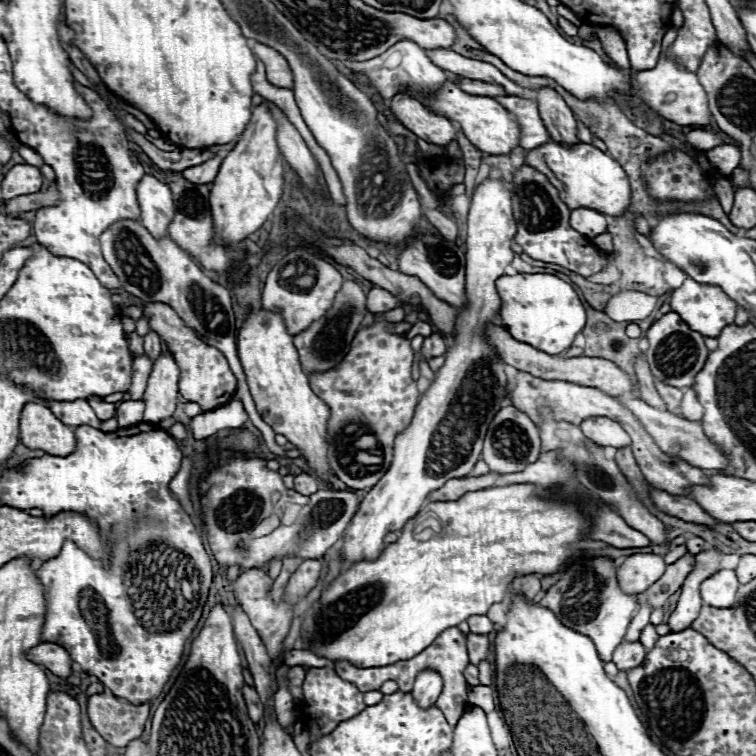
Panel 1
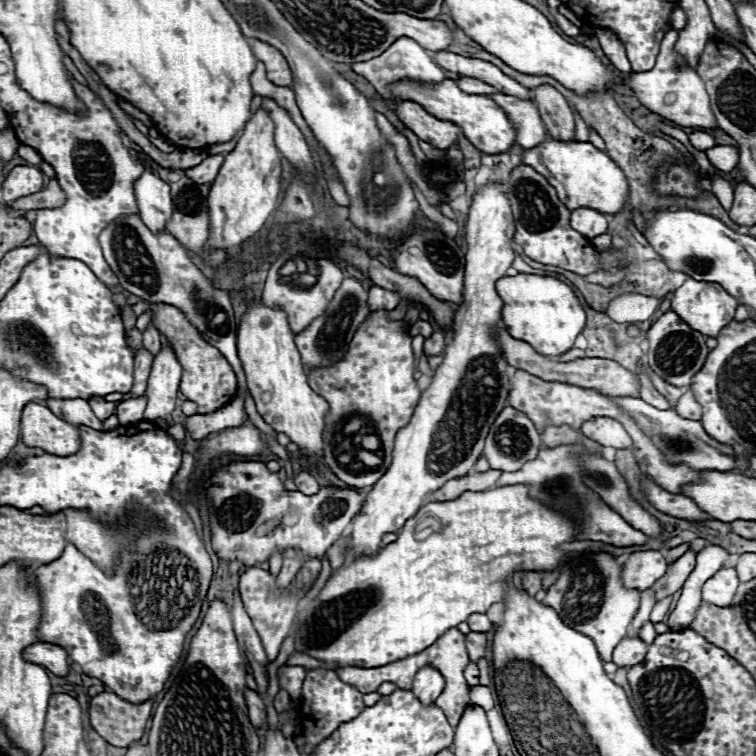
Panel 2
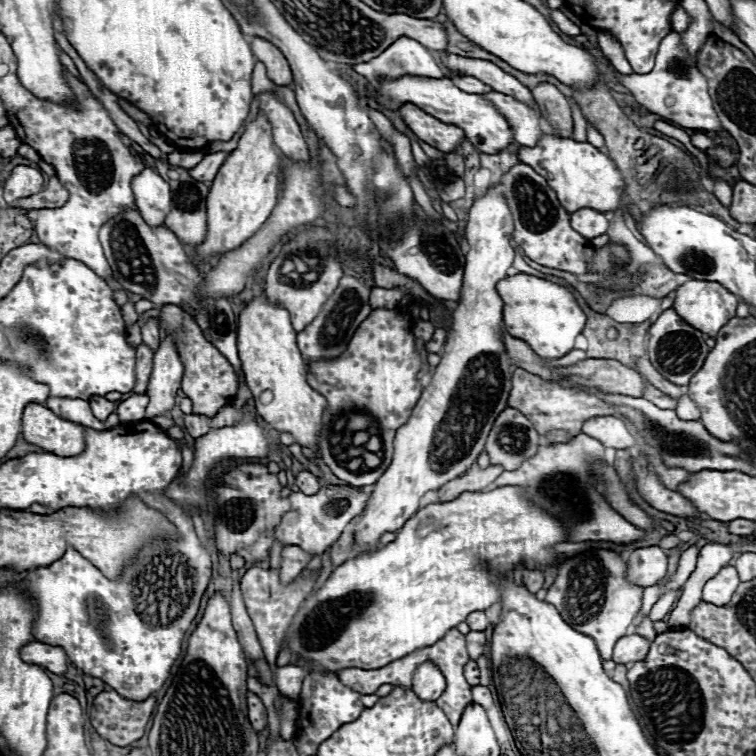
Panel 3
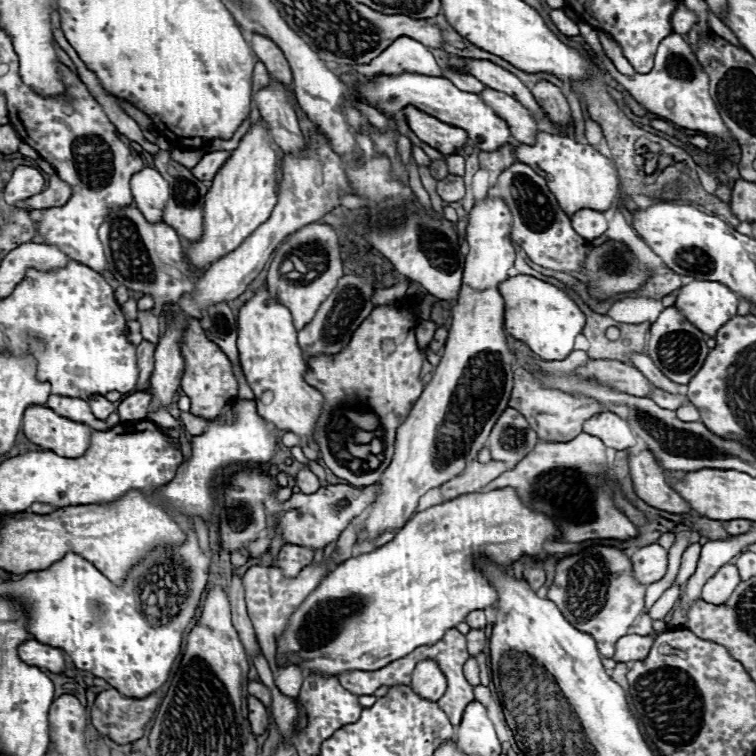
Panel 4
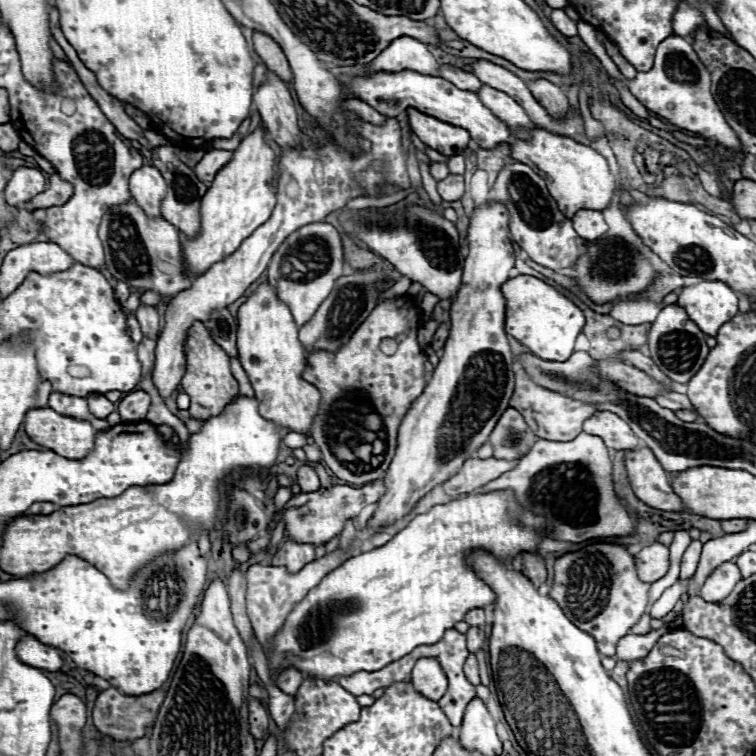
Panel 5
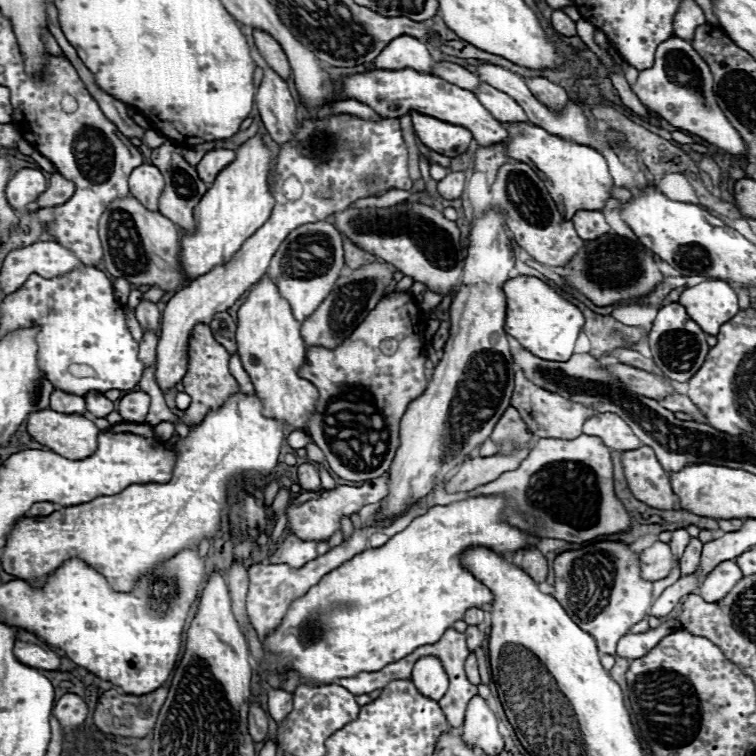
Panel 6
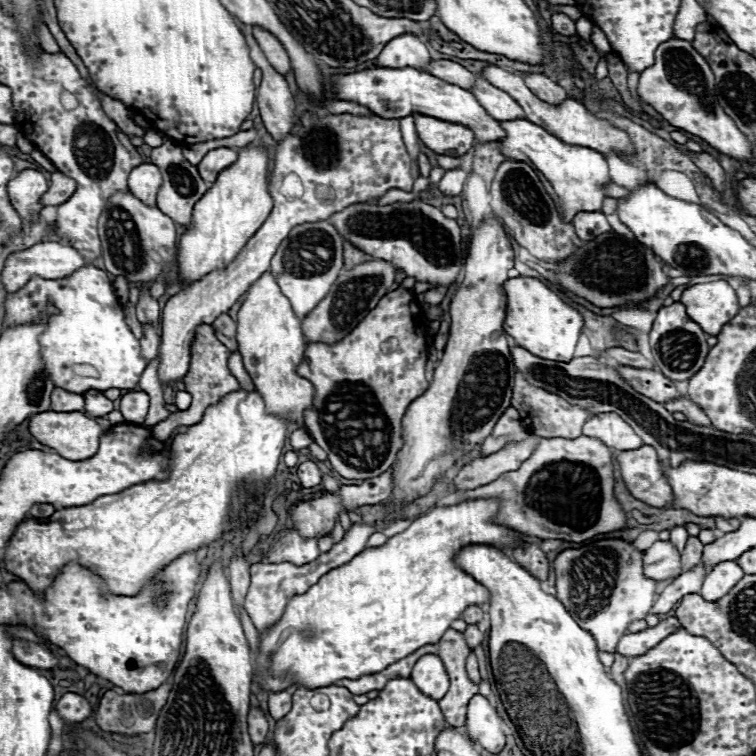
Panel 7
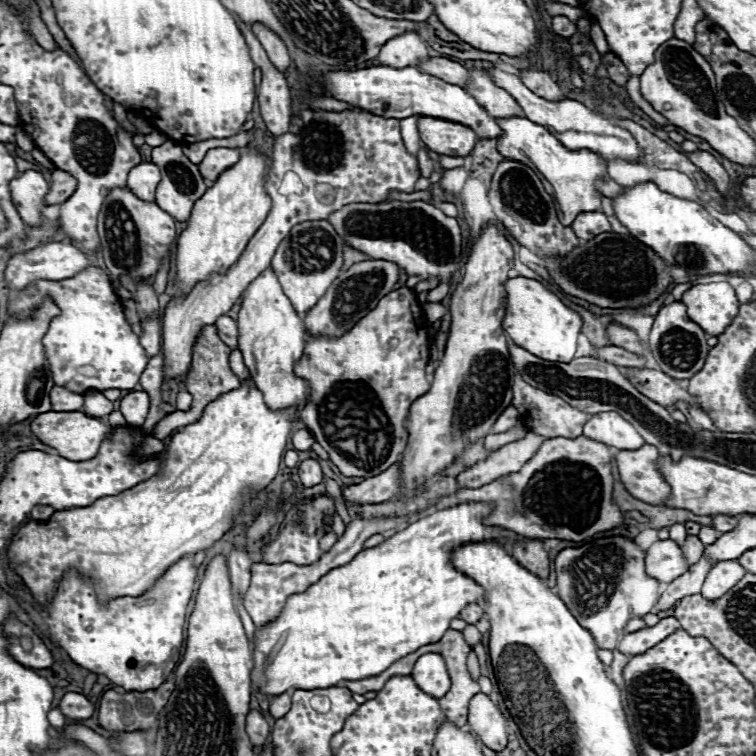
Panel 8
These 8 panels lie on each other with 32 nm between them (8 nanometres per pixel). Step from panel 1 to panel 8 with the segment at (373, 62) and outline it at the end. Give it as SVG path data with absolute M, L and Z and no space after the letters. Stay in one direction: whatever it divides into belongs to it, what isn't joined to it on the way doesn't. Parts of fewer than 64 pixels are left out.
M402 32L394 36L380 48L378 54L378 62L392 68L414 66L422 58L428 58L428 52L416 32Z

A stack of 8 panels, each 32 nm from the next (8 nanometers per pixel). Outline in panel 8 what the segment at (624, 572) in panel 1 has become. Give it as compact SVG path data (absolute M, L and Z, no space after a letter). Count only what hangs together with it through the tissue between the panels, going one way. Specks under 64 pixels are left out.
M658 540L646 550L646 572L658 582L670 584L684 572L688 572L688 564L680 546L674 540Z

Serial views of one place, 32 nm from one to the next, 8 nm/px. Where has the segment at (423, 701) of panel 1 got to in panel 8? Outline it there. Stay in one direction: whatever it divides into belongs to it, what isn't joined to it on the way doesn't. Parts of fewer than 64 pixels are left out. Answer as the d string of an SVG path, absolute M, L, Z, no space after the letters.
M428 652L416 660L412 678L426 694L434 698L442 698L450 690L450 676L446 670L446 662L436 652Z

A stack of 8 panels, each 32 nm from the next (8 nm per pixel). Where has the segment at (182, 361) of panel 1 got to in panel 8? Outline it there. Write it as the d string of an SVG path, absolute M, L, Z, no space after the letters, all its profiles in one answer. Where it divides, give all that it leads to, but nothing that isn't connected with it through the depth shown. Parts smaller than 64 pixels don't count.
M204 326L196 344L194 344L194 354L192 354L192 368L188 370L186 374L186 388L188 392L194 396L194 402L192 402L192 408L188 412L180 412L180 414L168 414L166 418L162 418L156 428L154 428L154 436L158 440L164 440L168 434L172 434L176 428L182 428L186 424L192 424L196 422L200 416L202 416L202 410L206 408L206 404L210 404L212 400L216 400L220 394L224 392L230 392L234 388L240 386L240 380L238 376L230 370L228 366L228 356L230 356L230 348L226 344L222 344L220 336L218 336L218 330L214 326Z

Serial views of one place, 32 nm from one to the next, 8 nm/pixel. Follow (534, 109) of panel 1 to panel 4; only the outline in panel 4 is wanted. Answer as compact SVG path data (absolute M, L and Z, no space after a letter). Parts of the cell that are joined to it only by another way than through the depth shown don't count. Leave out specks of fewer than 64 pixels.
M484 88L480 96L482 100L486 100L486 104L490 104L490 108L494 108L494 112L498 112L498 116L502 116L502 120L506 120L506 124L510 124L510 132L518 142L524 144L534 142L538 132L538 122L530 116L530 112L520 102L492 88Z

